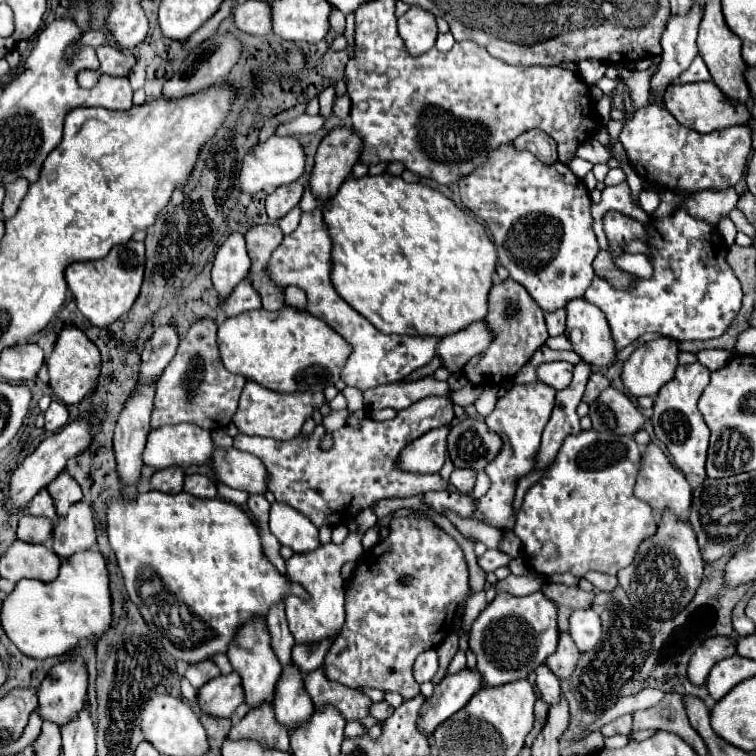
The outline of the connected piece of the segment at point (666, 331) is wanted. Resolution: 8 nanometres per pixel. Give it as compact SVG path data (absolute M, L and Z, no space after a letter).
M685 207L663 219L649 217L645 241L651 255L653 277L637 279L627 289L615 289L607 279L597 277L583 299L599 307L611 327L617 349L627 347L643 333L657 333L675 341L715 339L725 333L741 307L741 285L725 263L725 241L717 229L689 215Z

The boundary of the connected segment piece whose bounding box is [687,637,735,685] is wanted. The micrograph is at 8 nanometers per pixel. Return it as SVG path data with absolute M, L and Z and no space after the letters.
M709 637L695 651L687 667L687 677L693 685L705 685L707 675L715 663L735 655L735 639L731 637Z

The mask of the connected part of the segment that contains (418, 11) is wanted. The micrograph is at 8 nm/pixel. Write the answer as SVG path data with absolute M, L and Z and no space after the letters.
M409 7L409 11L399 17L399 35L411 55L421 55L435 47L437 21L435 15L423 7Z

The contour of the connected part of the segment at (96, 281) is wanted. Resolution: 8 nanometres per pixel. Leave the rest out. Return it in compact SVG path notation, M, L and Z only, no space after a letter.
M131 239L125 245L113 247L113 251L109 251L109 255L103 259L69 265L65 271L65 279L71 293L75 295L77 309L83 313L83 317L95 327L107 327L131 309L139 295L143 273L145 273L145 245Z

